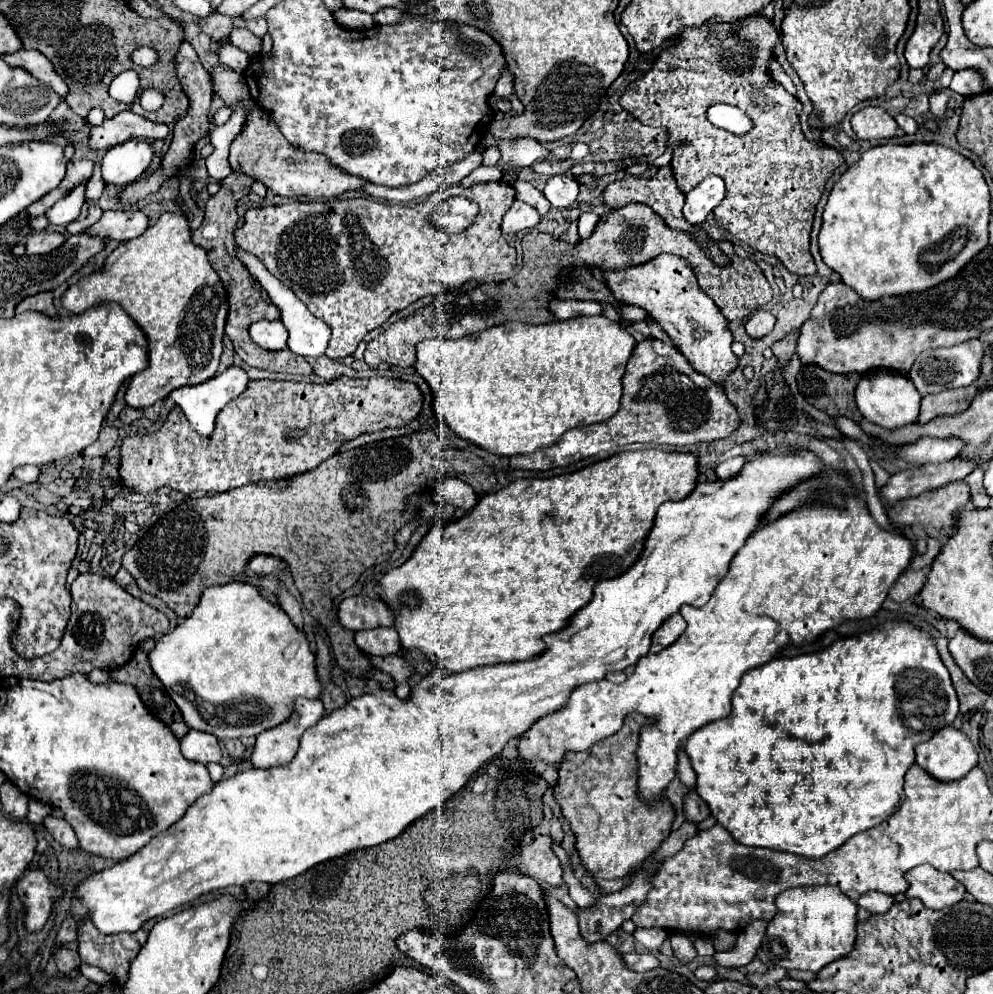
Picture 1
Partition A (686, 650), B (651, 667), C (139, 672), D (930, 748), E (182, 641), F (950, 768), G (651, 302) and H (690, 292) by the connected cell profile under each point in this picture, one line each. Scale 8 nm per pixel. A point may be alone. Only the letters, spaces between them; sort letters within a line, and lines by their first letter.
A B
C
D F
E
G H

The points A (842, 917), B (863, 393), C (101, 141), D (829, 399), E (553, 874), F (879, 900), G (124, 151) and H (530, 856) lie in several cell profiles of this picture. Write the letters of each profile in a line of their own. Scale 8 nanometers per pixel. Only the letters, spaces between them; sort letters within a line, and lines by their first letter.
A
B
C
D
E H
F
G

